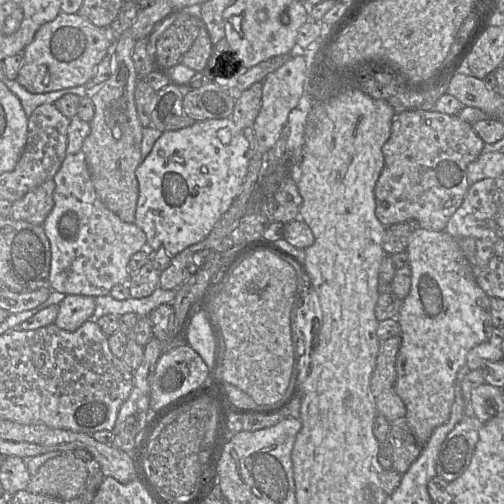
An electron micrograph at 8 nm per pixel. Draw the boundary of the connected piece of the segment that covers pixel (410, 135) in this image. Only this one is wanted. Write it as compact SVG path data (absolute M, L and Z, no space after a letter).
M433 110L396 114L390 137L382 148L384 167L374 188L379 221L385 227L409 223L414 227L445 231L470 186L468 165L480 155L484 144L472 125L458 115Z

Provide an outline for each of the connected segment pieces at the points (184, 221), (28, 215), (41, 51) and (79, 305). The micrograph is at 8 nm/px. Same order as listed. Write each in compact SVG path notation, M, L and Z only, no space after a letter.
M225 118L196 122L194 125L180 130L163 131L162 135L155 142L149 155L141 162L141 164L136 169L136 177L139 185L139 197L136 206L134 223L146 234L146 249L151 252L151 256L152 253L156 252L158 249L165 249L167 254L172 259L177 254L185 250L187 247L201 242L209 235L220 217L230 208L230 206L242 190L251 161L251 149L249 146L249 142L244 136L243 130L244 129L238 128L231 118Z
M54 179L30 190L12 205L11 217L37 225L43 225L53 206Z
M79 13L59 15L37 30L32 42L23 51L23 63L17 82L33 94L87 85L94 77L101 60L111 53L113 42L109 29L92 24Z
M66 295L59 304L59 312L54 324L59 328L73 332L84 322L91 319L95 310L95 297Z

